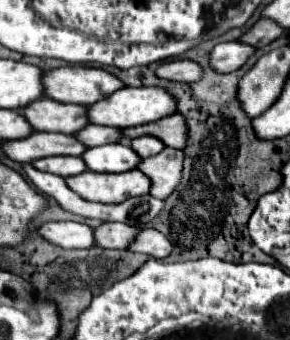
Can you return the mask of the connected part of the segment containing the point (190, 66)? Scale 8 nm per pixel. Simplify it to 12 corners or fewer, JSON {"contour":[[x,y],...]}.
{"contour":[[192,60],[160,64],[156,76],[174,82],[196,82],[202,68]]}

